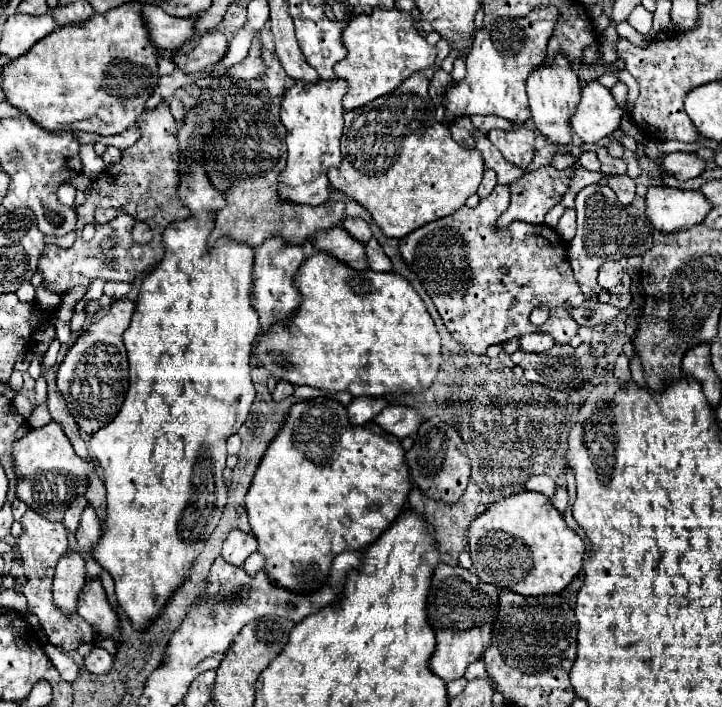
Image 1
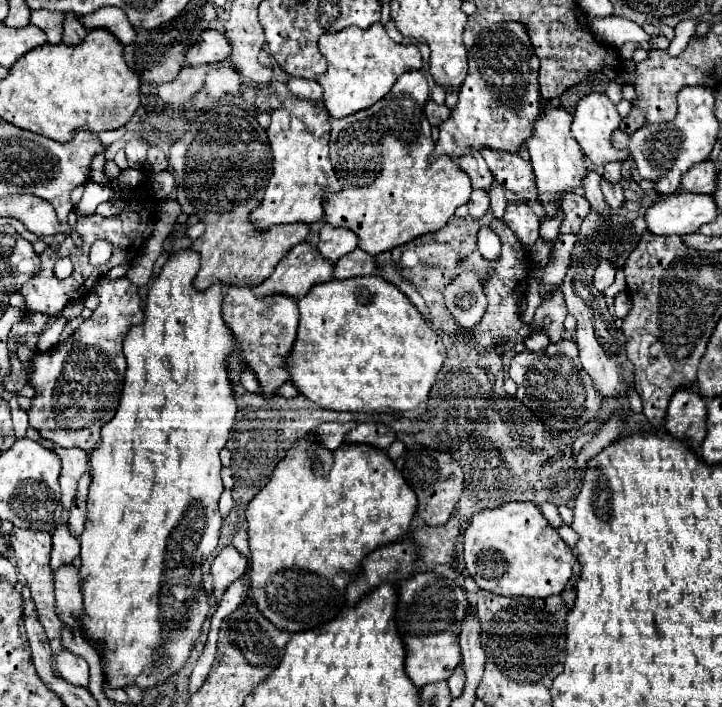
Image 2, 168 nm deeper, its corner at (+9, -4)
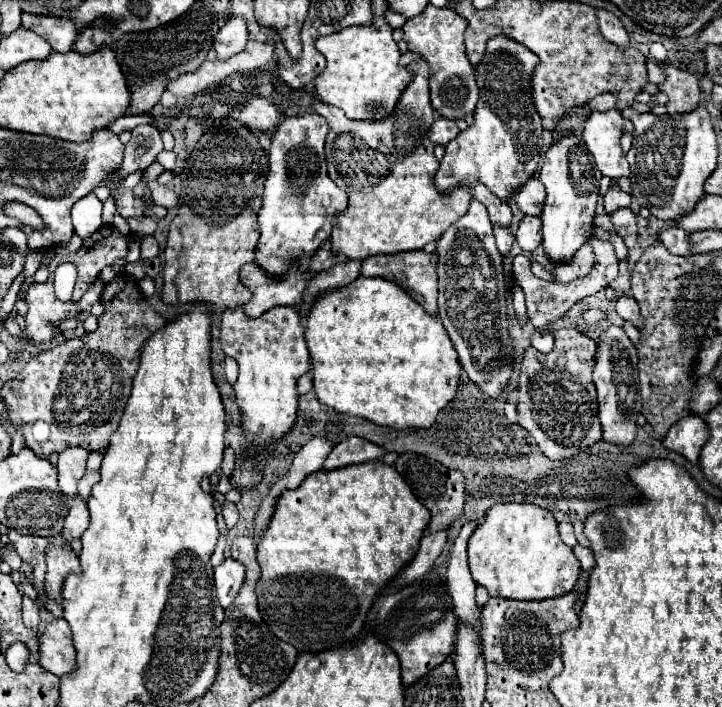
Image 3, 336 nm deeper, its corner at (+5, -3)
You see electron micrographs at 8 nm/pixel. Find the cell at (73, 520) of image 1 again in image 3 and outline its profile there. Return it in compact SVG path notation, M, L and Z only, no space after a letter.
M66 448L60 452L58 482L60 482L60 490L66 496L76 496L76 484L84 476L86 458L88 458L88 450L84 450L84 448Z

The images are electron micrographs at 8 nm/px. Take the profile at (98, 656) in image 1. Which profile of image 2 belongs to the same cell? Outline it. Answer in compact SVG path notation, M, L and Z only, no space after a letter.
M62 649L56 655L56 673L72 685L88 687L88 663L68 649Z

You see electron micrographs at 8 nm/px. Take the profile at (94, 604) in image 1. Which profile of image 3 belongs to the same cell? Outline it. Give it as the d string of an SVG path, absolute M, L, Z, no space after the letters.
M52 536L50 538L50 548L46 552L46 592L52 600L62 604L62 586L68 574L80 572L80 562L78 556L72 552L68 544L62 544L62 536Z

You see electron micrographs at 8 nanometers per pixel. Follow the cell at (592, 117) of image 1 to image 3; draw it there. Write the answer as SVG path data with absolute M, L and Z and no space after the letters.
M594 110L584 124L584 142L594 156L598 170L608 178L628 178L630 166L626 154L620 148L622 128L632 130L632 126L624 126L626 118L616 110L598 112Z

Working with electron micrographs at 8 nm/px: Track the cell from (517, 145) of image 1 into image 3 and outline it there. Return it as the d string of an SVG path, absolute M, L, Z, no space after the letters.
M532 176L528 178L516 192L510 194L510 202L514 202L524 214L542 214L542 204L544 204L544 184Z

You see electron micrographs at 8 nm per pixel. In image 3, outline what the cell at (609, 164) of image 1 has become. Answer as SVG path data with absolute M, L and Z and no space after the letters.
M618 208L616 212L612 212L608 216L610 216L610 222L612 222L614 230L624 238L626 246L632 248L636 244L636 236L638 236L634 212L630 208Z

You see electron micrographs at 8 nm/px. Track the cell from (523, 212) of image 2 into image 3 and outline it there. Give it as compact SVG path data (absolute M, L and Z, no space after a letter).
M524 216L516 230L516 242L524 252L534 252L542 244L540 216Z

